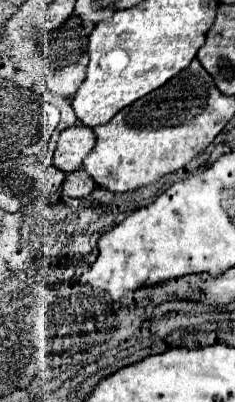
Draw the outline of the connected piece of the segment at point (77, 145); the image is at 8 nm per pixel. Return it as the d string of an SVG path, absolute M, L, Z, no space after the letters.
M75 124L59 134L55 148L55 166L65 174L81 168L83 158L93 150L95 134L89 126Z

